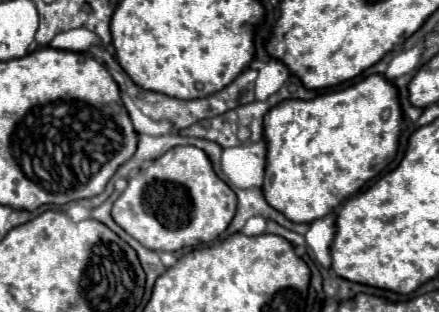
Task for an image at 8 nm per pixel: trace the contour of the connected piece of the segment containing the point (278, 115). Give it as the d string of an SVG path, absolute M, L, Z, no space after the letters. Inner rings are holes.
M380 74L366 76L364 80L336 92L326 92L314 100L284 100L274 106L264 118L266 140L266 176L264 198L292 222L314 222L328 216L338 204L358 192L370 178L380 174L396 156L400 136L400 102L392 82Z

